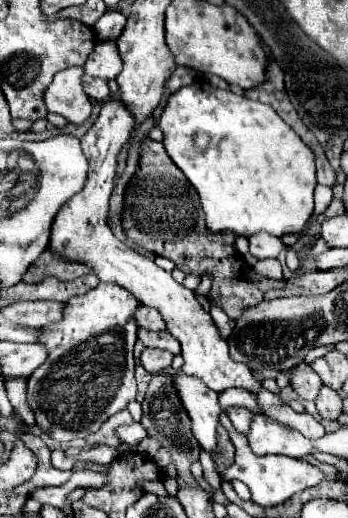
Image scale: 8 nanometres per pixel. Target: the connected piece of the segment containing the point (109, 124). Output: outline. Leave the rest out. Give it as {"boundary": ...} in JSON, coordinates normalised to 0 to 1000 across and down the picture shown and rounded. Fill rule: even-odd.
{"boundary":[[[339,193],[299,197],[282,232],[236,266],[236,293],[253,305],[253,320],[259,320],[247,355],[218,378],[207,378],[172,402],[149,432],[138,479],[149,483],[161,498],[241,510],[264,521],[264,529],[282,533],[287,544],[339,548],[374,560],[402,587],[448,595],[477,622],[477,637],[523,664],[523,691],[529,691],[523,718],[569,726],[603,753],[649,753],[661,745],[730,753],[741,757],[741,772],[747,772],[747,784],[759,784],[764,803],[856,830],[879,846],[928,844],[937,834],[914,811],[902,811],[885,795],[845,795],[828,780],[810,780],[793,761],[770,757],[764,749],[753,749],[741,734],[730,734],[707,703],[684,703],[661,691],[649,656],[632,656],[632,645],[603,606],[569,587],[552,560],[511,548],[477,521],[454,517],[431,498],[397,490],[356,467],[333,463],[333,456],[310,440],[305,413],[310,413],[310,382],[328,363],[333,305],[339,305],[339,293],[351,290],[351,278],[362,274],[362,263],[374,263],[374,247],[385,247],[385,232],[374,232],[374,216],[362,216],[362,208],[339,201]]]}

